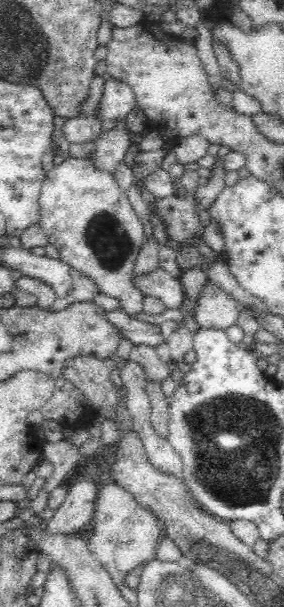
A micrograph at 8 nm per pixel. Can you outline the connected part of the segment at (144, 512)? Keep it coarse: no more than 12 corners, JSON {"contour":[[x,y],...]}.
{"contour":[[115,483],[98,491],[89,552],[121,591],[163,529]]}

